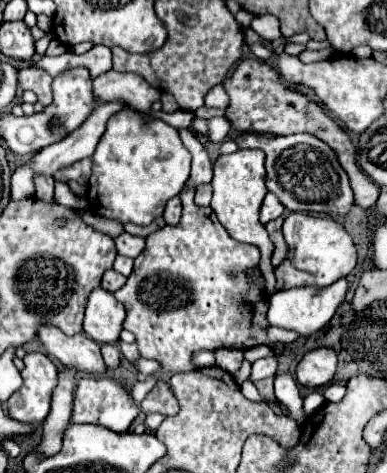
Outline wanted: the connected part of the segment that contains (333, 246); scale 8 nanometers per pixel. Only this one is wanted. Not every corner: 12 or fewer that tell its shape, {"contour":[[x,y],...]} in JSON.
{"contour":[[290,213],[278,289],[326,287],[356,267],[352,237],[329,215]]}

